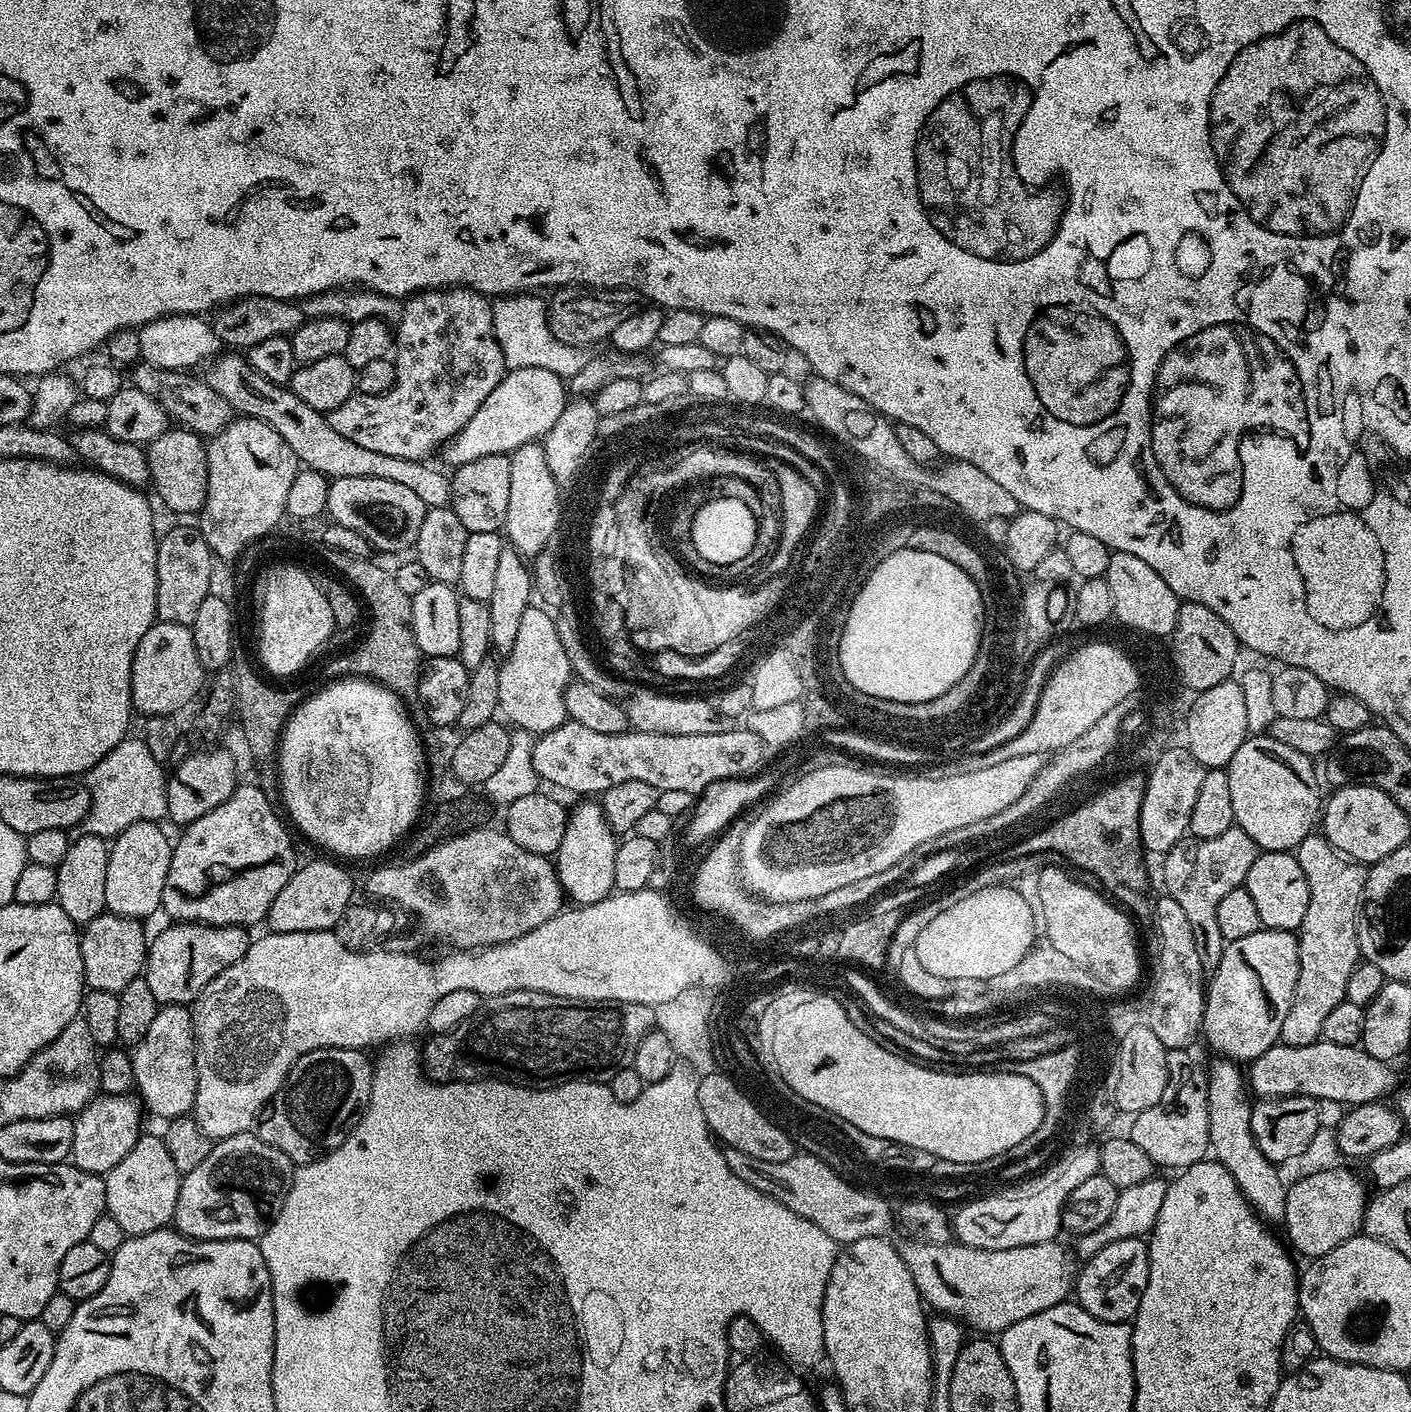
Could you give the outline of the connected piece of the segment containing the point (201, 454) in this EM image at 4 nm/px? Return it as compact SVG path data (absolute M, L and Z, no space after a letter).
M180 426L169 428L149 443L146 451L150 482L163 504L180 514L199 513L208 493L210 470L207 447L201 435Z

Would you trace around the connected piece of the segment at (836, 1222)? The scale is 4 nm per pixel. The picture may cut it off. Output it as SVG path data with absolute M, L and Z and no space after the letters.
M725 1147L723 1153L730 1170L734 1170L734 1174L742 1178L742 1182L782 1202L782 1206L794 1210L794 1214L806 1218L811 1224L818 1226L818 1230L826 1230L826 1234L830 1234L837 1245L847 1246L858 1238L887 1237L892 1222L894 1226L894 1208L892 1210L882 1197L875 1196L872 1193L875 1191L865 1190L849 1182L841 1173L818 1158L807 1154L793 1154L786 1158L786 1162L762 1162L742 1154L737 1148Z

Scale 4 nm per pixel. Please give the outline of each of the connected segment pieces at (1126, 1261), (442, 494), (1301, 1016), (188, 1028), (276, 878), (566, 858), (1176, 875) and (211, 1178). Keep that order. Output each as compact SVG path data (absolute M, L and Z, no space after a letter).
M1126 1238L1118 1242L1110 1242L1110 1246L1102 1246L1098 1254L1087 1257L1083 1261L1074 1281L1074 1296L1081 1308L1085 1308L1094 1318L1102 1322L1123 1324L1131 1321L1142 1302L1142 1290L1146 1290L1148 1281L1148 1246L1143 1239Z
M228 350L217 355L207 368L208 373L203 373L203 381L213 387L237 413L258 418L278 430L303 467L318 470L332 480L386 478L390 482L398 482L398 486L407 486L414 494L418 494L418 498L422 498L428 508L442 508L451 501L449 477L443 476L432 462L378 454L375 450L358 446L358 442L350 442L350 438L342 438L342 434L334 434L334 426L330 426L325 413L314 410L314 406L306 406L302 398L293 394L291 387L270 382L270 378L262 378L262 374L248 364L247 355Z
M1312 831L1309 836L1302 838L1302 842L1294 850L1298 858L1298 866L1302 866L1302 874L1306 874L1306 882L1310 886L1310 906L1306 906L1306 918L1302 918L1298 929L1300 942L1300 977L1290 1002L1290 1010L1286 1014L1286 1022L1282 1022L1279 1043L1290 1046L1306 1046L1321 1039L1322 1022L1326 1014L1334 1006L1344 1000L1346 982L1350 974L1361 963L1360 943L1358 942L1358 917L1360 916L1360 902L1364 898L1364 883L1368 877L1368 868L1359 860L1338 851L1319 831Z
M159 1005L154 1022L150 1022L150 1030L146 1030L146 1038L134 1045L131 1057L136 1079L135 1091L147 1111L149 1108L154 1115L161 1116L164 1122L191 1113L198 1086L196 1039L192 1014L185 1005Z
M241 783L232 796L210 814L202 814L175 841L166 886L162 886L163 915L176 922L214 926L253 926L265 919L278 890L290 882L298 859L278 813L260 788Z
M599 803L580 804L568 814L566 834L562 834L562 846L558 846L554 857L556 877L564 887L564 895L573 905L593 904L602 902L602 898L612 895L616 883L614 882L614 854L618 843L617 833L613 832L610 822L606 822L604 810Z
M1233 826L1226 830L1226 834L1218 834L1218 838L1185 838L1163 853L1165 864L1165 884L1163 891L1182 906L1182 911L1190 922L1190 930L1194 930L1194 942L1201 954L1208 958L1218 958L1224 953L1226 941L1222 938L1222 930L1218 930L1218 902L1222 902L1223 896L1230 894L1230 890L1243 885L1250 866L1254 866L1258 849L1254 838L1246 834L1246 830Z
M255 1131L239 1132L225 1140L218 1140L213 1143L210 1154L206 1154L206 1159L198 1165L195 1170L183 1173L180 1181L180 1189L178 1190L178 1202L174 1206L174 1214L172 1215L172 1224L175 1231L181 1232L184 1236L189 1236L192 1240L254 1240L259 1241L264 1231L271 1224L272 1219L280 1212L282 1202L286 1202L286 1194L292 1185L292 1174L294 1165L290 1158L286 1158L286 1154L282 1154L282 1150L274 1150L274 1146L270 1146L266 1142L262 1142L262 1138L256 1135Z

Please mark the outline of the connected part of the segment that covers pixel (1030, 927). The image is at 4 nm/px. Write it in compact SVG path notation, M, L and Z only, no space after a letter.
M1001 882L969 894L962 898L962 902L950 906L950 910L942 910L942 914L933 918L926 925L926 930L918 934L914 951L918 954L918 962L922 962L923 968L934 974L934 978L968 978L989 982L1021 962L1037 940L1038 916L1034 911L1033 901L1021 894L1019 887Z

